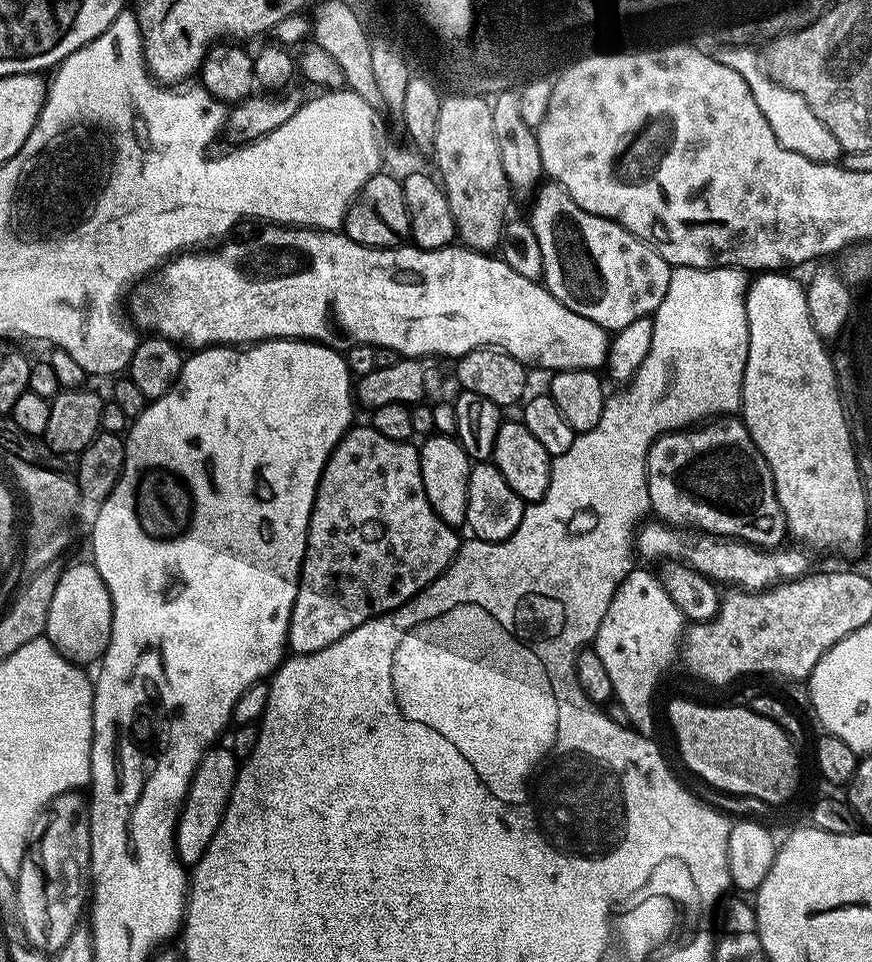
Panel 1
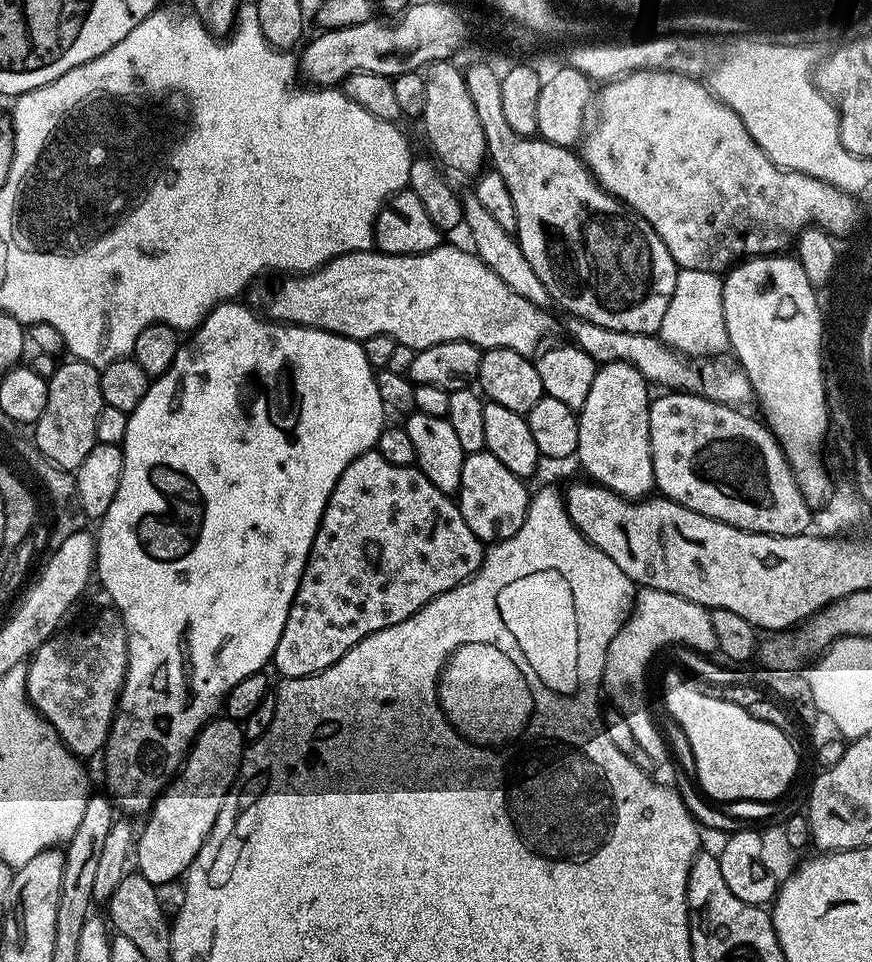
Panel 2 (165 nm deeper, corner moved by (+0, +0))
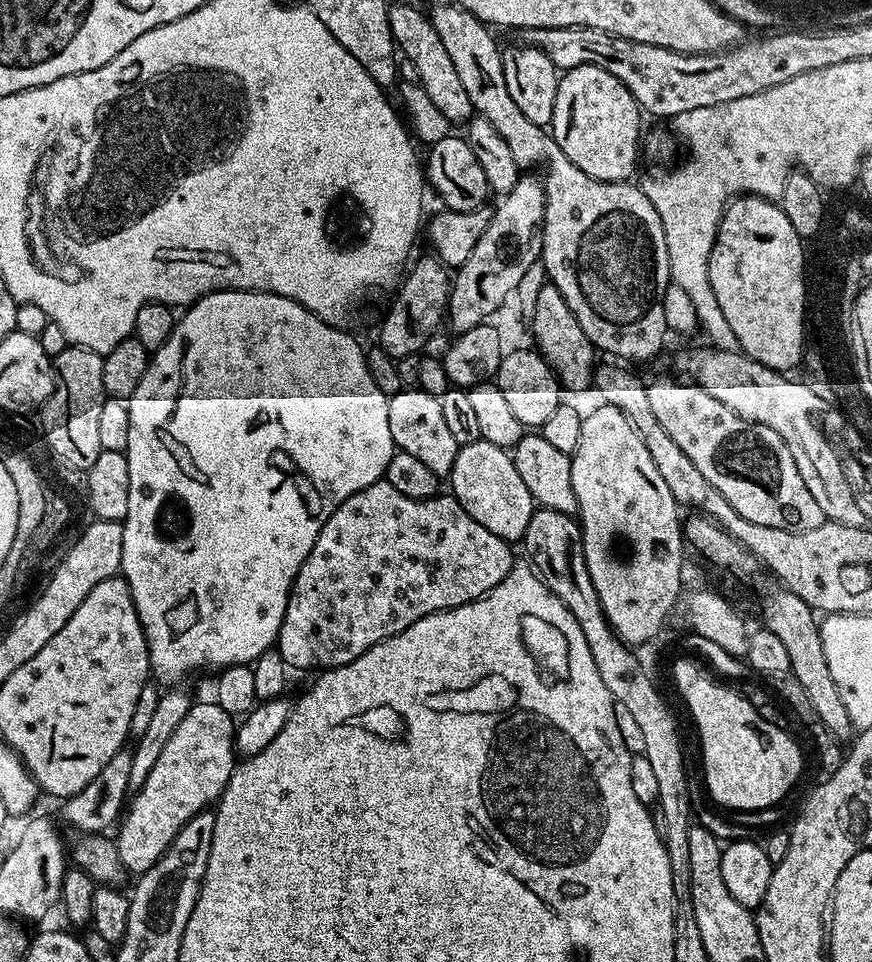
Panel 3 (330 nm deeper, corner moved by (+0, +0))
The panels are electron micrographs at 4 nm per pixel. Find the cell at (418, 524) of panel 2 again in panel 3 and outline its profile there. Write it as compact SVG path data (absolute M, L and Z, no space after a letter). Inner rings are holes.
M383 479L358 490L358 494L350 494L350 498L346 498L346 502L342 502L342 506L338 506L334 510L334 514L330 514L330 518L322 526L310 554L306 554L306 562L302 562L296 575L296 581L292 583L292 592L288 596L286 614L282 618L280 632L276 635L275 651L282 654L289 669L316 668L315 670L327 670L346 666L350 662L354 662L354 658L366 654L366 650L378 646L378 642L402 634L402 630L414 626L414 622L418 622L435 612L445 612L451 608L462 606L466 602L474 602L478 598L482 598L487 592L494 590L494 586L498 586L498 582L502 582L502 578L506 578L506 574L510 574L514 563L513 545L509 541L498 538L498 534L490 534L490 530L486 530L486 526L482 526L482 522L474 522L474 518L470 518L470 514L466 514L466 510L456 501L455 496L442 495L435 494L428 499L415 500L402 494L388 480Z

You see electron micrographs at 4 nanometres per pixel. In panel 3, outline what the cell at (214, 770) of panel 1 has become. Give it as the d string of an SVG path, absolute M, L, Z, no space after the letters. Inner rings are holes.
M215 702L193 703L182 718L178 730L166 742L154 770L146 774L146 782L127 801L126 811L119 821L120 833L115 833L118 854L129 873L150 870L158 858L174 842L178 830L198 813L211 809L219 801L238 763L234 718Z

